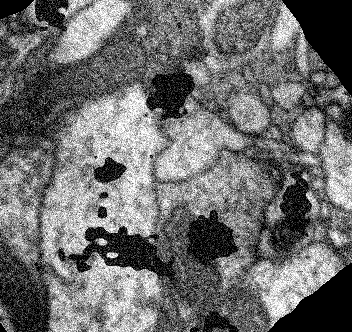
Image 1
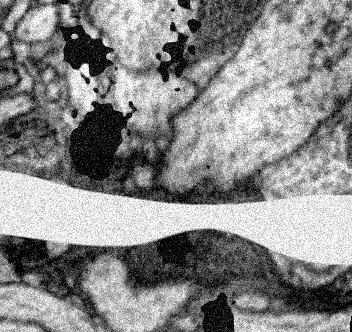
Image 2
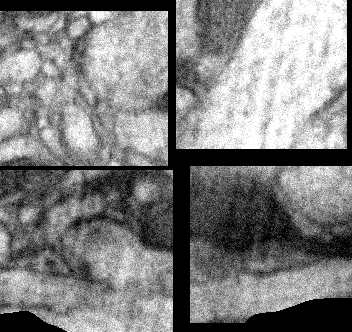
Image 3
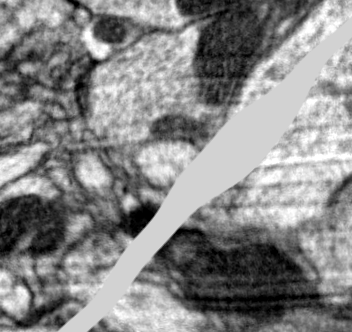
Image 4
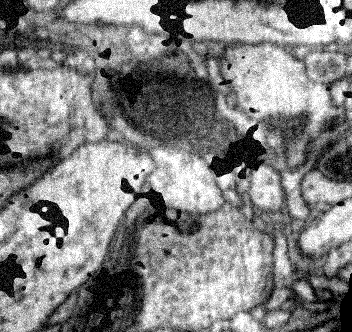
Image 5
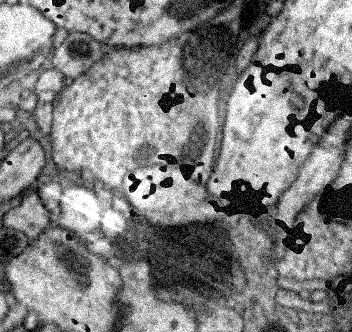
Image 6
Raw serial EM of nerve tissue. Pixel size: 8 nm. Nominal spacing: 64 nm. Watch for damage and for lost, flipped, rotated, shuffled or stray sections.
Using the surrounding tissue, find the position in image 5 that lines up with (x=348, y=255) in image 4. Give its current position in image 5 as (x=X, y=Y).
(x=56, y=104)

